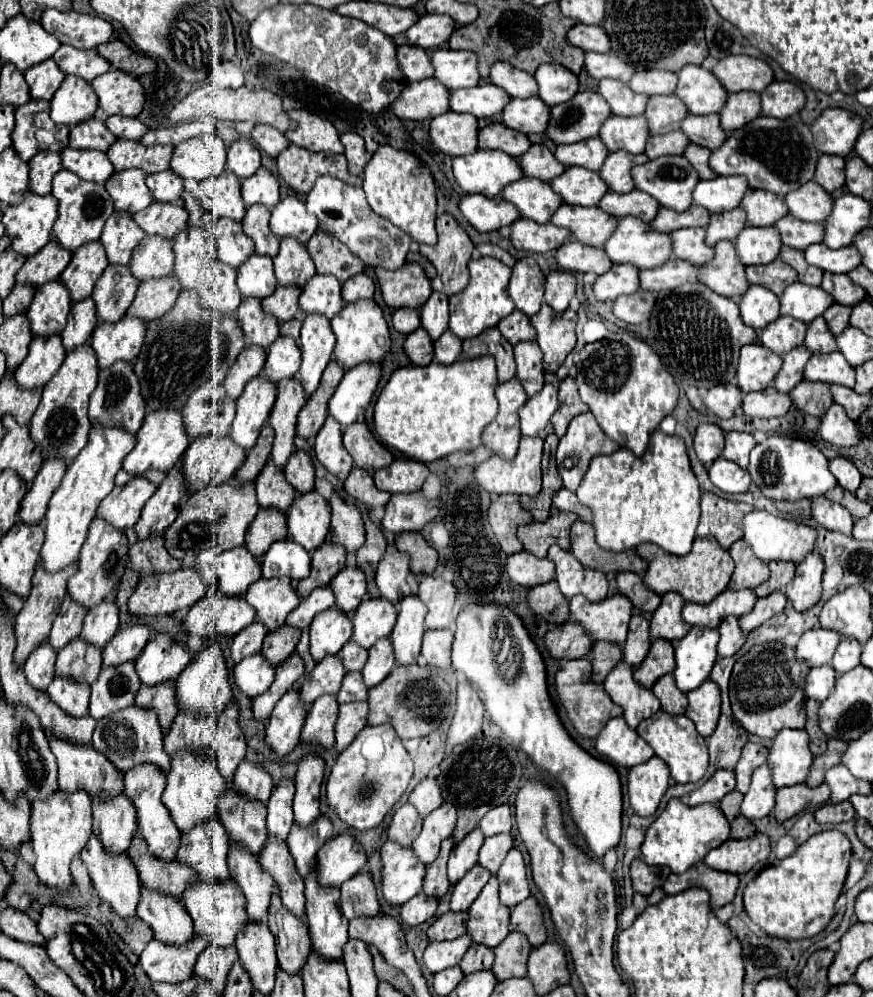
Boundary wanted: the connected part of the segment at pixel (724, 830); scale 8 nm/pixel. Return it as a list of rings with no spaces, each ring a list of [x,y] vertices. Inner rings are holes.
[[[671,799],[665,811],[649,825],[645,833],[645,841],[641,845],[641,859],[647,865],[663,865],[669,867],[671,873],[683,873],[695,863],[703,861],[703,857],[729,839],[727,819],[717,805],[697,805],[687,807],[681,799]]]

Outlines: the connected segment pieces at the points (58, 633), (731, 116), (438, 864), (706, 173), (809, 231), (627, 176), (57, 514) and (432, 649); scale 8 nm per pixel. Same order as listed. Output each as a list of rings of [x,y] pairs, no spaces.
[[[65,597],[61,611],[53,623],[51,635],[49,635],[49,645],[55,651],[61,651],[65,645],[69,645],[83,627],[83,617],[87,611],[83,611],[83,607],[75,607],[75,603],[71,603],[71,599]]]
[[[753,91],[731,93],[727,97],[725,107],[719,111],[723,131],[733,131],[759,117],[759,95]]]
[[[445,839],[441,843],[441,853],[439,857],[427,867],[427,873],[425,873],[425,879],[423,879],[423,893],[427,897],[435,897],[435,899],[441,899],[447,889],[449,889],[449,883],[447,883],[447,859],[449,859],[449,853],[453,849],[453,839]]]
[[[689,143],[687,149],[683,151],[683,157],[693,165],[693,169],[699,173],[699,179],[713,179],[715,173],[707,167],[707,159],[709,159],[711,151],[705,147],[699,147],[695,143]]]
[[[785,215],[775,223],[775,227],[781,233],[781,241],[787,247],[803,251],[805,247],[813,243],[823,241],[823,225],[821,223],[799,223],[799,219],[791,219],[791,215]]]
[[[615,151],[609,153],[603,167],[599,169],[599,177],[607,183],[609,191],[613,193],[629,193],[633,189],[631,183],[631,167],[647,163],[649,159],[641,153],[641,155],[631,155],[627,151]]]
[[[91,429],[87,447],[75,457],[75,463],[67,467],[61,487],[51,497],[45,513],[45,541],[39,551],[39,565],[47,573],[57,573],[73,565],[79,557],[79,549],[87,537],[89,523],[95,517],[99,503],[115,487],[115,475],[121,469],[123,459],[135,447],[135,437],[123,429]]]
[[[449,629],[425,631],[421,655],[425,657],[427,665],[449,669],[451,667],[451,643],[453,643],[453,633]]]

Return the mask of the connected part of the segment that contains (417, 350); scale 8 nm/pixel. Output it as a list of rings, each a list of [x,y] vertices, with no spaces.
[[[421,327],[405,339],[403,349],[413,365],[429,365],[433,361],[433,343],[429,341],[429,335],[421,331]]]

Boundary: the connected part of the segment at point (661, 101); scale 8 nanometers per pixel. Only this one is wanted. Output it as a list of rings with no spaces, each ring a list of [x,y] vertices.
[[[675,95],[649,97],[645,113],[643,113],[651,135],[669,133],[669,131],[679,129],[679,123],[685,115],[687,115],[687,109],[683,107],[683,103],[679,103],[679,99],[675,99]]]

